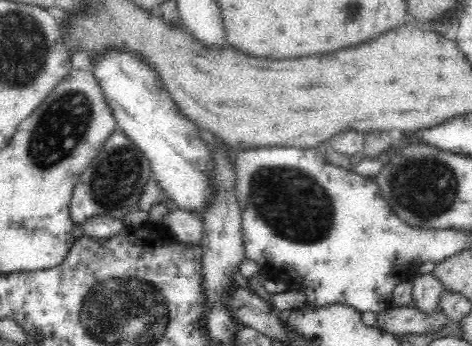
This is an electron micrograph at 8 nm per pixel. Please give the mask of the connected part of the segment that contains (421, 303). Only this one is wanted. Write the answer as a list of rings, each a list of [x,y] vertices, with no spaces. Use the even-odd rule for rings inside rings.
[[[416,273],[411,279],[413,283],[412,299],[419,311],[430,313],[440,308],[443,296],[443,283],[433,273]]]

